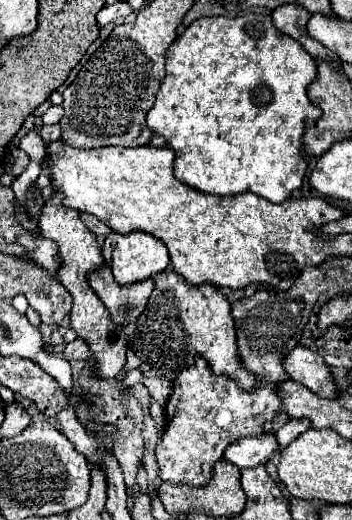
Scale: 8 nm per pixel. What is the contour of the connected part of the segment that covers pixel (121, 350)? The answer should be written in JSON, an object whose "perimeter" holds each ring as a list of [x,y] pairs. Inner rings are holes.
{"perimeter":[[[55,193],[51,197],[51,201],[45,203],[43,213],[39,217],[39,227],[41,227],[41,235],[55,241],[59,247],[59,257],[61,257],[61,265],[57,269],[57,279],[61,281],[61,285],[71,293],[73,297],[73,309],[71,309],[71,329],[77,333],[79,339],[83,339],[89,345],[91,357],[95,359],[93,365],[93,373],[101,379],[117,379],[119,371],[125,365],[125,353],[127,353],[127,343],[129,343],[129,335],[123,331],[121,325],[113,323],[109,319],[109,311],[107,307],[101,303],[101,299],[97,299],[95,291],[91,289],[91,285],[87,283],[87,277],[103,265],[101,259],[101,249],[95,241],[95,235],[91,235],[91,231],[81,223],[79,219],[79,211],[75,209],[67,209],[61,203],[61,193]]]}

